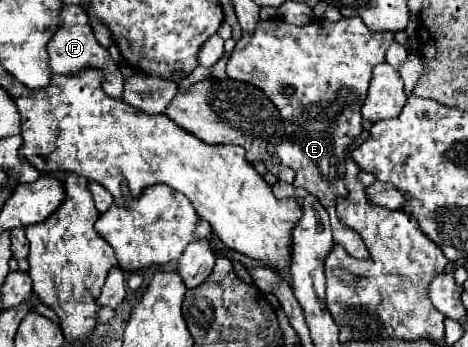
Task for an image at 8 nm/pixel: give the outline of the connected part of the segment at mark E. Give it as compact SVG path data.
M360 17L340 19L336 23L332 21L314 21L304 27L288 25L282 19L272 21L260 21L254 33L244 33L242 39L236 43L232 57L228 61L228 77L244 83L252 83L260 87L270 101L278 107L284 123L288 139L276 145L276 155L280 161L296 171L296 187L304 187L308 193L316 195L320 203L330 213L332 221L332 233L334 243L342 245L350 255L362 259L370 257L366 253L362 237L348 229L338 217L336 217L336 199L346 197L348 189L344 187L344 169L346 169L346 157L344 149L362 133L362 115L360 109L366 99L366 91L372 79L372 67L386 61L386 49L394 41L394 35L390 31L370 31Z

